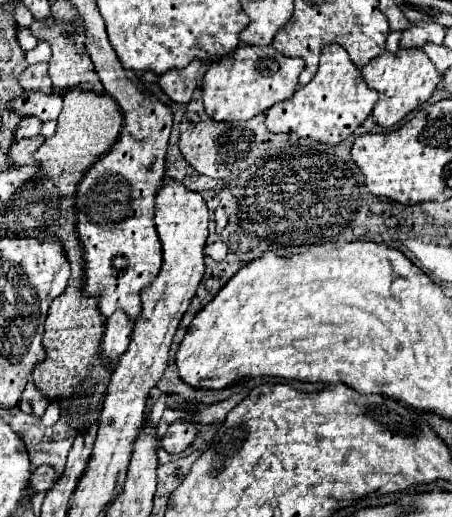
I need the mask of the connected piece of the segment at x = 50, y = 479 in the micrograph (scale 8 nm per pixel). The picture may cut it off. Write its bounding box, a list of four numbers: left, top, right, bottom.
[30,464,56,492]

